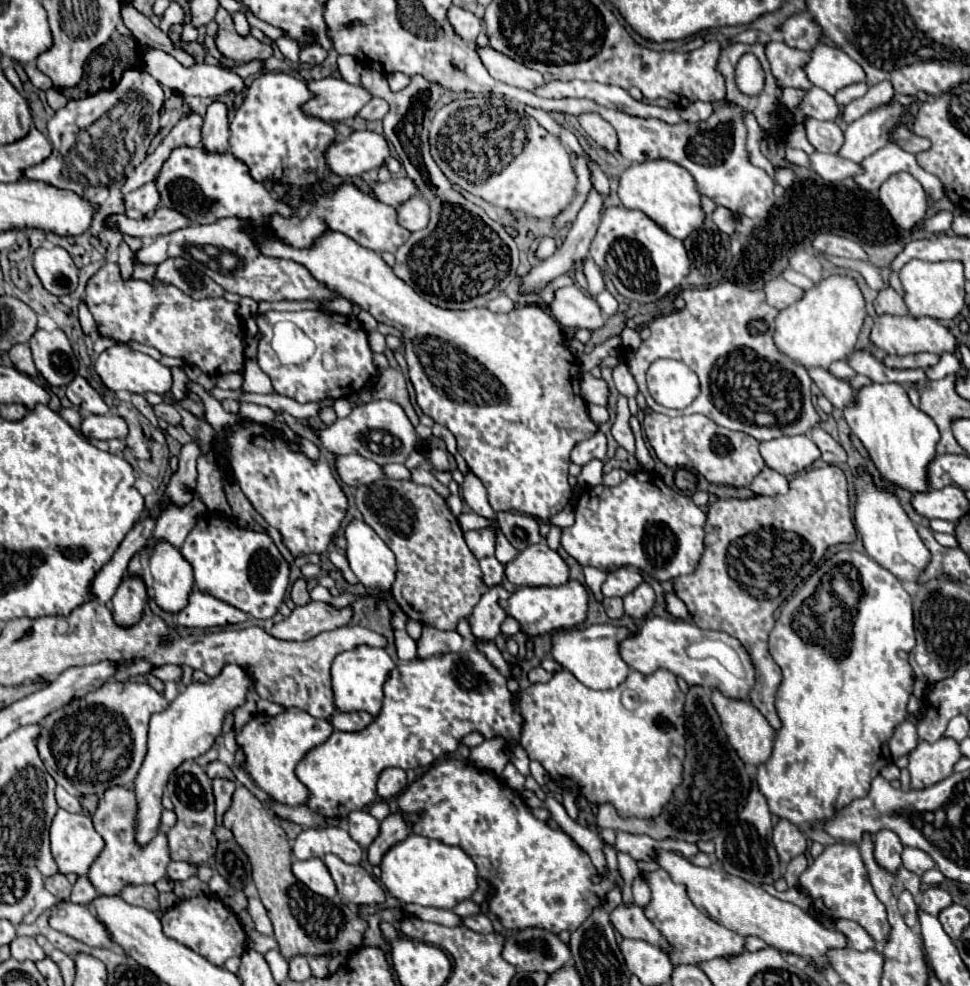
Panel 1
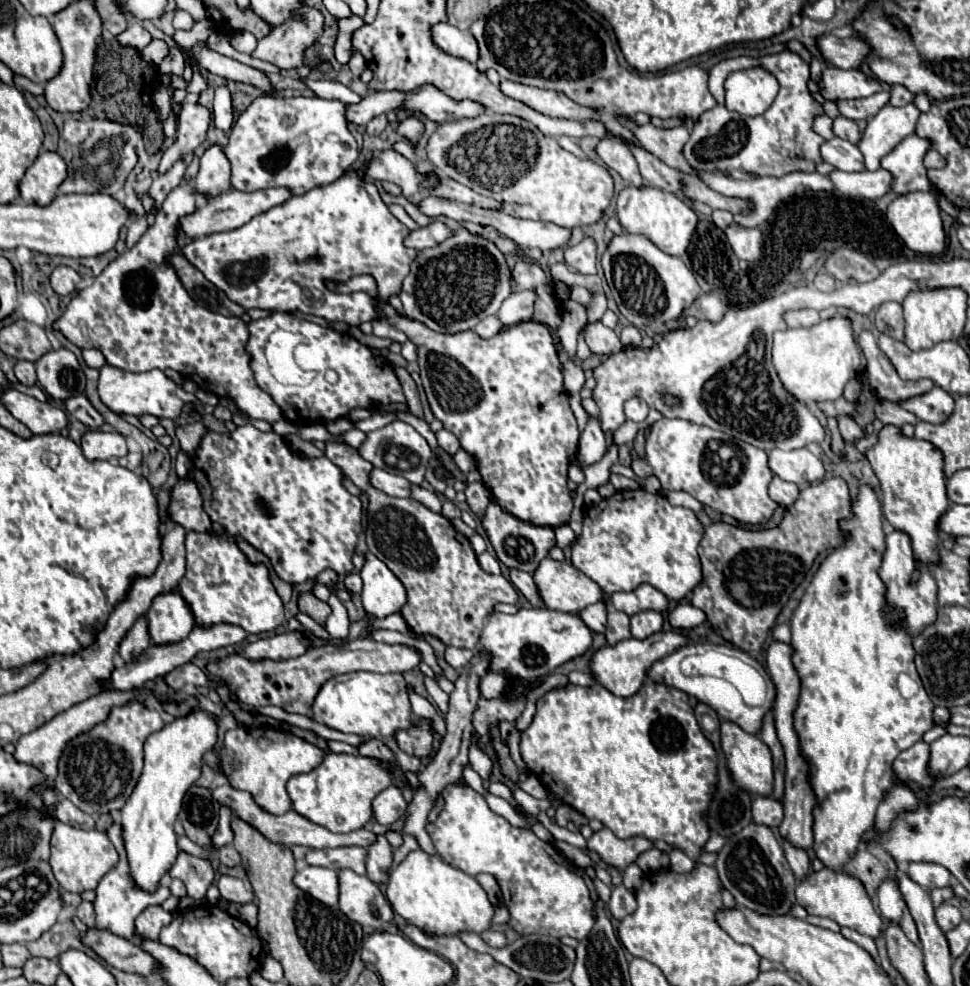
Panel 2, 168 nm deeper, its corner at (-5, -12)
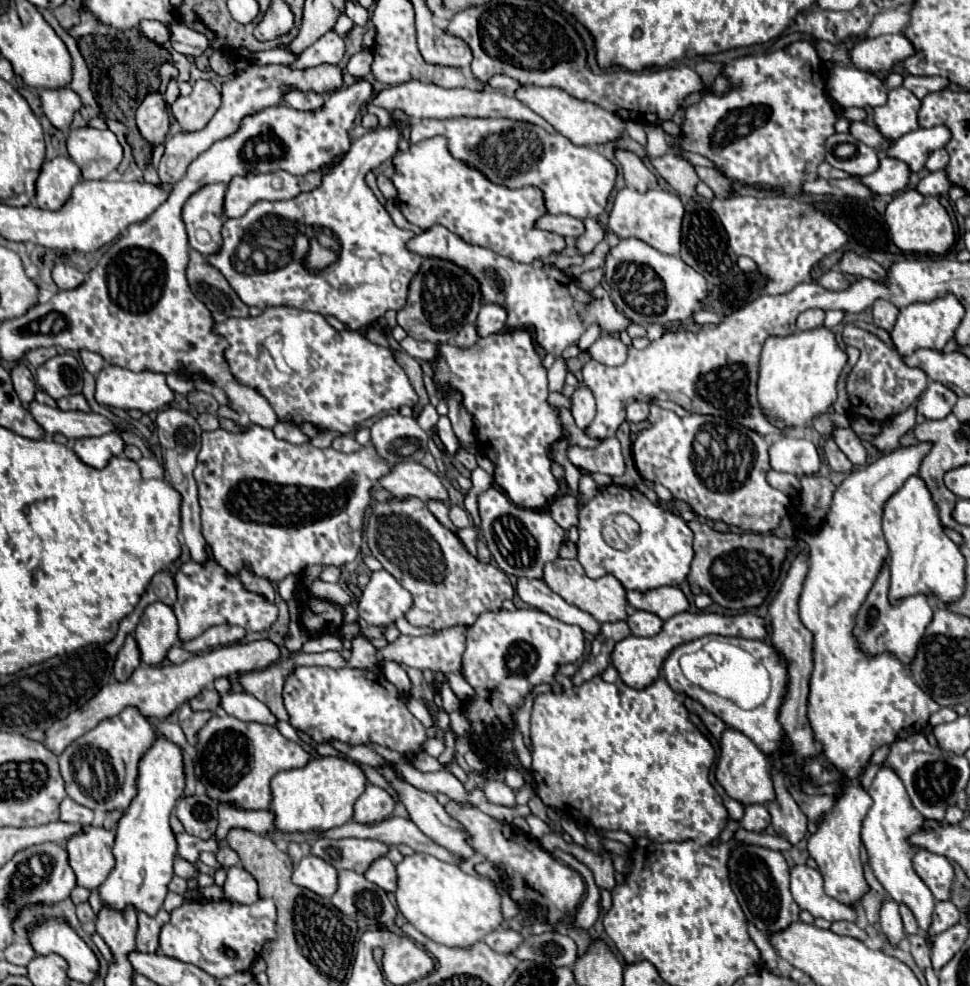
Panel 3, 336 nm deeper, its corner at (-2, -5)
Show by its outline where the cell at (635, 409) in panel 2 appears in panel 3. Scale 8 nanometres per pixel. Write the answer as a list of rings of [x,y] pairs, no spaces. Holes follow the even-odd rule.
[[[634,401],[626,407],[626,413],[628,413],[628,421],[632,423],[642,423],[646,421],[648,417],[648,403],[642,403],[642,401]]]

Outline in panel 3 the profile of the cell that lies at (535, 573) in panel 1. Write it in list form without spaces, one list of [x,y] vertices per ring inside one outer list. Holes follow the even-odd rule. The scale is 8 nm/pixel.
[[[558,557],[550,563],[546,563],[544,581],[554,593],[558,593],[562,599],[566,599],[566,603],[590,613],[600,623],[626,619],[626,589],[622,587],[622,583],[614,575],[590,579],[590,577],[586,577],[582,565],[576,559],[560,559]]]

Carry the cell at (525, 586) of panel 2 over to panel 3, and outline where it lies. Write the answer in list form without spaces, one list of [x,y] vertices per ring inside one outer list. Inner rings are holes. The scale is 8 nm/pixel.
[[[518,579],[516,591],[524,603],[528,603],[528,605],[564,621],[564,623],[578,625],[582,631],[588,631],[592,635],[596,635],[600,631],[600,623],[592,615],[580,611],[574,605],[568,605],[560,595],[556,595],[540,579]]]

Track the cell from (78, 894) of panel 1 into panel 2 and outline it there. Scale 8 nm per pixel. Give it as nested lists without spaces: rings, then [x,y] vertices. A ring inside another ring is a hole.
[[[81,902],[81,906],[77,908],[77,918],[87,924],[89,928],[95,928],[95,912],[93,912],[93,904],[91,902]]]

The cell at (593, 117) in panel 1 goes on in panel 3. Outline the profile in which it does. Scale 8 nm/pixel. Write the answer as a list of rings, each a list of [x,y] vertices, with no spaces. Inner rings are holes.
[[[616,149],[614,155],[616,155],[616,159],[620,161],[620,165],[624,169],[626,185],[634,187],[640,193],[644,193],[652,187],[658,187],[658,181],[654,177],[654,173],[642,163],[642,159],[636,153],[632,153],[628,149]]]

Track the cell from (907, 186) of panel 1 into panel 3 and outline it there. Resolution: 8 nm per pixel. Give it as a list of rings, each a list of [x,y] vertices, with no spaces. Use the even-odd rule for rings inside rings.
[[[906,189],[888,203],[884,217],[886,217],[894,245],[902,251],[944,255],[954,243],[954,225],[946,209],[940,205],[938,197],[920,195],[916,189]]]

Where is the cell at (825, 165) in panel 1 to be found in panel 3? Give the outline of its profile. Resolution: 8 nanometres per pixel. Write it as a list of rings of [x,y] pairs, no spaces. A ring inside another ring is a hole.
[[[880,153],[878,157],[880,157],[878,171],[864,175],[864,177],[856,177],[856,179],[876,195],[894,195],[906,189],[908,177],[910,177],[908,165],[898,159],[888,157],[886,153]]]

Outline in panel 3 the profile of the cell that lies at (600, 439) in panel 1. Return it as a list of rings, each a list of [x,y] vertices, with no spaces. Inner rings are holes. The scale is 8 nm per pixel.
[[[578,387],[576,393],[572,395],[572,417],[576,421],[578,429],[586,429],[596,415],[596,403],[594,397],[588,389]]]

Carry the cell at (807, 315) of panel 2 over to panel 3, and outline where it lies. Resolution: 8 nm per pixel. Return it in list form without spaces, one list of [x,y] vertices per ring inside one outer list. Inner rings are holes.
[[[806,309],[798,315],[796,327],[798,329],[814,329],[814,327],[820,327],[822,321],[824,321],[824,311],[822,309]]]

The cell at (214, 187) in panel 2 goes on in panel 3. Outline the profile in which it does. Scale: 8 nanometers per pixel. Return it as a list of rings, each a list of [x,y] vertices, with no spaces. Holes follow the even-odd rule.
[[[210,183],[206,187],[200,187],[194,195],[190,195],[182,209],[190,247],[202,255],[216,253],[222,245],[220,227],[224,223],[222,219],[224,191],[226,191],[224,183]]]

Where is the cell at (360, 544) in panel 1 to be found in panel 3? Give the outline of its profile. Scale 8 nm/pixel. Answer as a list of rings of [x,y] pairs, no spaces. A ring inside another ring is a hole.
[[[372,571],[370,583],[362,589],[358,615],[376,627],[392,625],[412,605],[412,595],[388,571]]]

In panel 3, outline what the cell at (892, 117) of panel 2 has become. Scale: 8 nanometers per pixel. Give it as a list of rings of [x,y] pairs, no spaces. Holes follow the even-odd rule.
[[[896,87],[888,93],[888,101],[874,107],[874,125],[890,141],[898,141],[902,135],[918,129],[920,99],[904,87]]]

